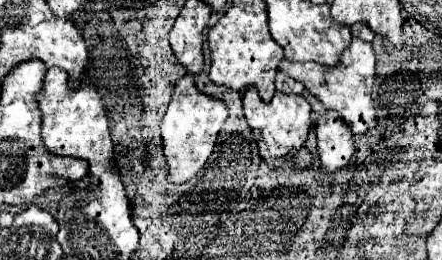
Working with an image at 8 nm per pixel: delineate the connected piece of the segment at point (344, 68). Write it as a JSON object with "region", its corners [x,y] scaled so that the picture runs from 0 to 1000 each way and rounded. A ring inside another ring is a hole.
{"region":[[[799,150],[794,181],[785,196],[776,196],[771,212],[771,242],[762,258],[735,258],[726,242],[658,242],[649,227],[640,227],[631,242],[631,273],[645,273],[654,296],[676,304],[699,358],[708,358],[731,404],[735,419],[758,419],[781,473],[790,481],[794,512],[826,512],[830,496],[853,488],[853,419],[844,404],[844,373],[839,373],[839,335],[848,312],[848,204],[839,165]]]}

